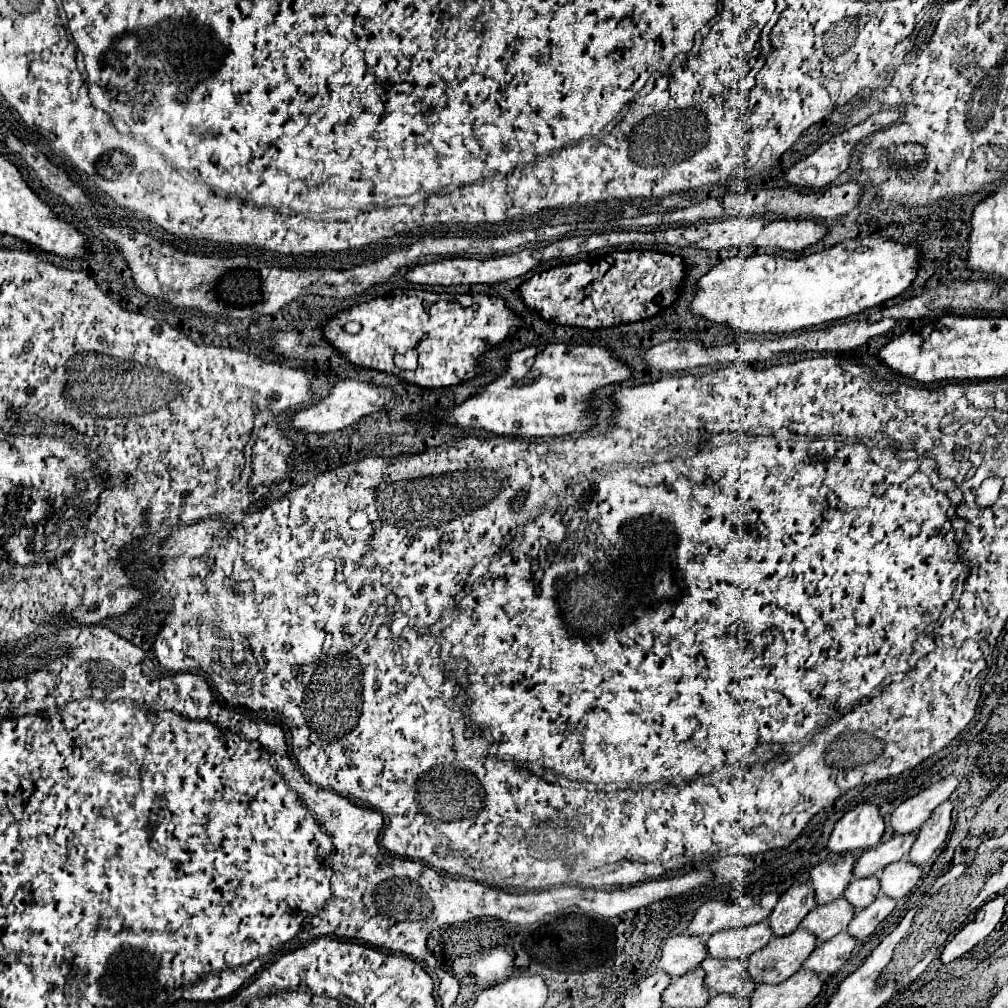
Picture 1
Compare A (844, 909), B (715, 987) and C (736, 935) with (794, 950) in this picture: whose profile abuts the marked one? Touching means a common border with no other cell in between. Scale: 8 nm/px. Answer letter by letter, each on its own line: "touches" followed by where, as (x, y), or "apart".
A: touches (810, 932)
B: touches (750, 973)
C: touches (759, 948)

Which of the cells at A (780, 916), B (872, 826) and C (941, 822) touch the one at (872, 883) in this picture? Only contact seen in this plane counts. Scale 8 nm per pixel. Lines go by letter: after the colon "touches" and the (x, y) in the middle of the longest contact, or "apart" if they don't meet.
A: apart
B: apart
C: apart

